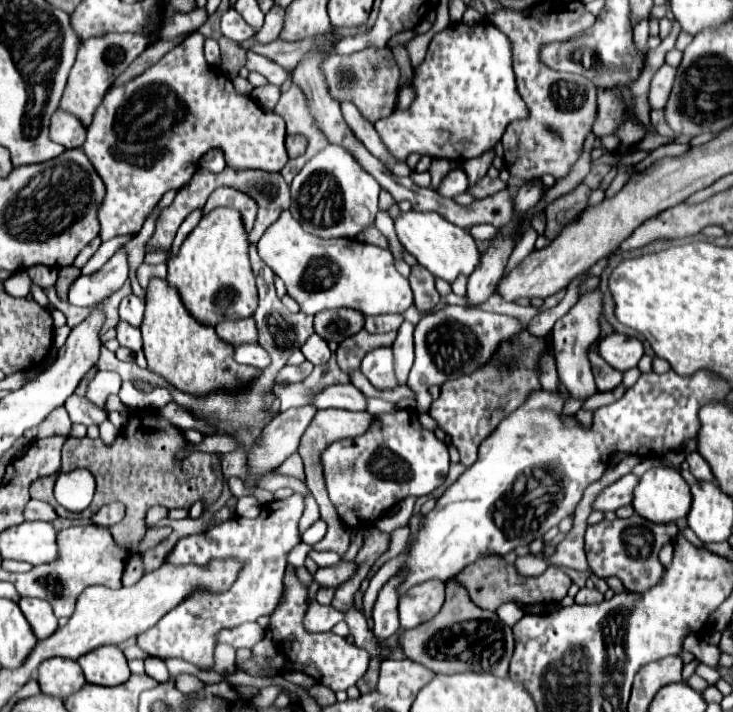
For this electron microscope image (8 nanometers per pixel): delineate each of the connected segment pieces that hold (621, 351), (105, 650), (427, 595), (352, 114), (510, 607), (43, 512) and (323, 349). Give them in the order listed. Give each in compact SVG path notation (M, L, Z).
M611 333L599 341L599 355L615 369L627 371L637 367L643 357L643 343L637 337Z
M113 645L89 651L77 659L85 679L95 685L121 685L129 679L129 667L123 651Z
M419 583L399 599L401 627L413 629L437 615L445 601L445 583Z
M341 103L341 111L343 111L345 121L347 121L349 127L353 129L353 133L361 139L361 143L363 143L377 159L381 159L397 177L409 177L409 175L411 175L407 163L399 163L399 161L395 161L395 159L389 155L389 151L387 151L385 145L381 143L381 139L379 139L375 127L357 111L357 107L355 107L353 103Z
M503 603L495 613L497 613L499 619L501 619L503 623L507 623L507 625L515 625L515 623L523 617L523 611L521 611L515 603Z
M29 501L25 507L25 519L27 521L55 521L57 513L49 503Z
M311 335L311 337L303 343L301 351L303 351L305 359L311 361L313 365L325 365L325 363L329 361L329 357L331 357L331 351L329 351L329 347L327 347L327 341L321 339L319 335Z

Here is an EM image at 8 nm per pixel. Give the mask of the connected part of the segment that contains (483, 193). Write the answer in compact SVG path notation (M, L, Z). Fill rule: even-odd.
M485 177L485 179L481 179L477 185L469 187L467 193L471 193L475 199L485 199L485 197L489 197L489 195L493 195L493 193L505 189L505 187L507 187L507 185L501 183L499 177L497 177L497 179L489 179L489 177Z

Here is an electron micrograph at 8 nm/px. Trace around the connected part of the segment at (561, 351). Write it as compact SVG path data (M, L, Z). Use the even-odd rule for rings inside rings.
M597 287L589 289L579 297L575 307L571 307L571 311L555 323L555 327L551 331L551 343L555 349L559 381L569 389L573 399L587 399L593 393L597 393L587 353L589 353L589 347L597 341L597 337L601 333L601 329L599 329L601 309L603 309L603 293Z

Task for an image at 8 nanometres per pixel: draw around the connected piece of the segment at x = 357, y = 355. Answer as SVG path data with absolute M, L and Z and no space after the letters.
M365 329L359 331L357 335L347 337L345 341L339 343L337 349L337 363L343 373L351 375L355 369L359 369L361 359L373 351L373 347L393 347L397 337L397 331L389 331L385 335L369 335Z

